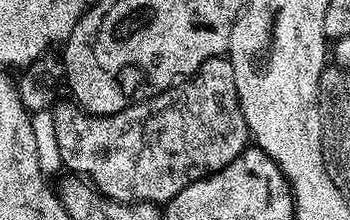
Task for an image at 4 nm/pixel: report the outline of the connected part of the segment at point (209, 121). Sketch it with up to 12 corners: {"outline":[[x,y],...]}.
{"outline":[[226,56],[107,117],[60,100],[64,170],[166,203],[249,145]]}

